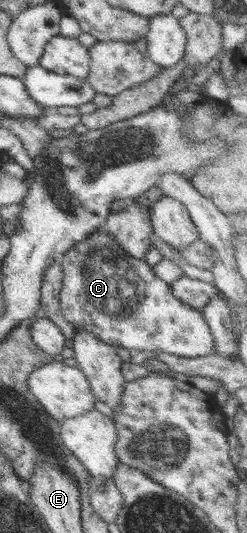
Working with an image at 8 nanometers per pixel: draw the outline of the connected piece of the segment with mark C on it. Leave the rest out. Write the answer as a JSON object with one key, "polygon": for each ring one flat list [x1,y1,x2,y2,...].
{"polygon":[[102,229,76,243,59,265,63,272,61,313,72,325,82,326,108,345,125,347,131,352,160,350,180,357,216,354,214,336,200,311,176,299,170,285,153,273,153,267,144,260,130,258]]}

